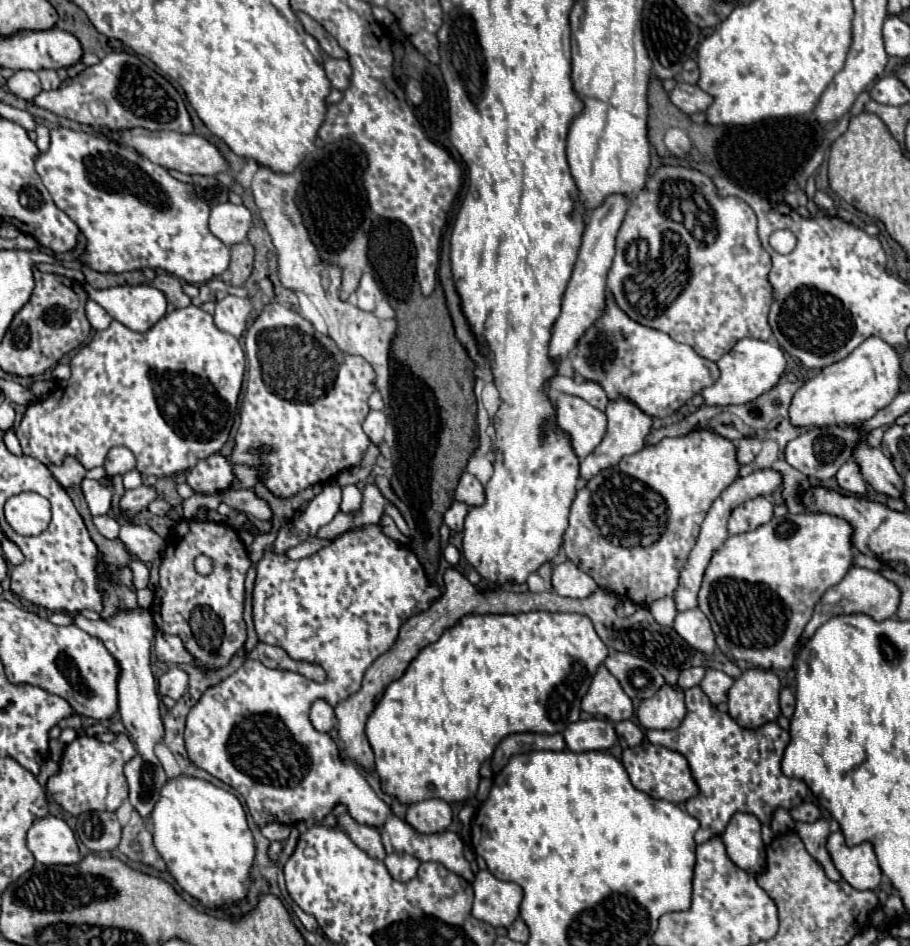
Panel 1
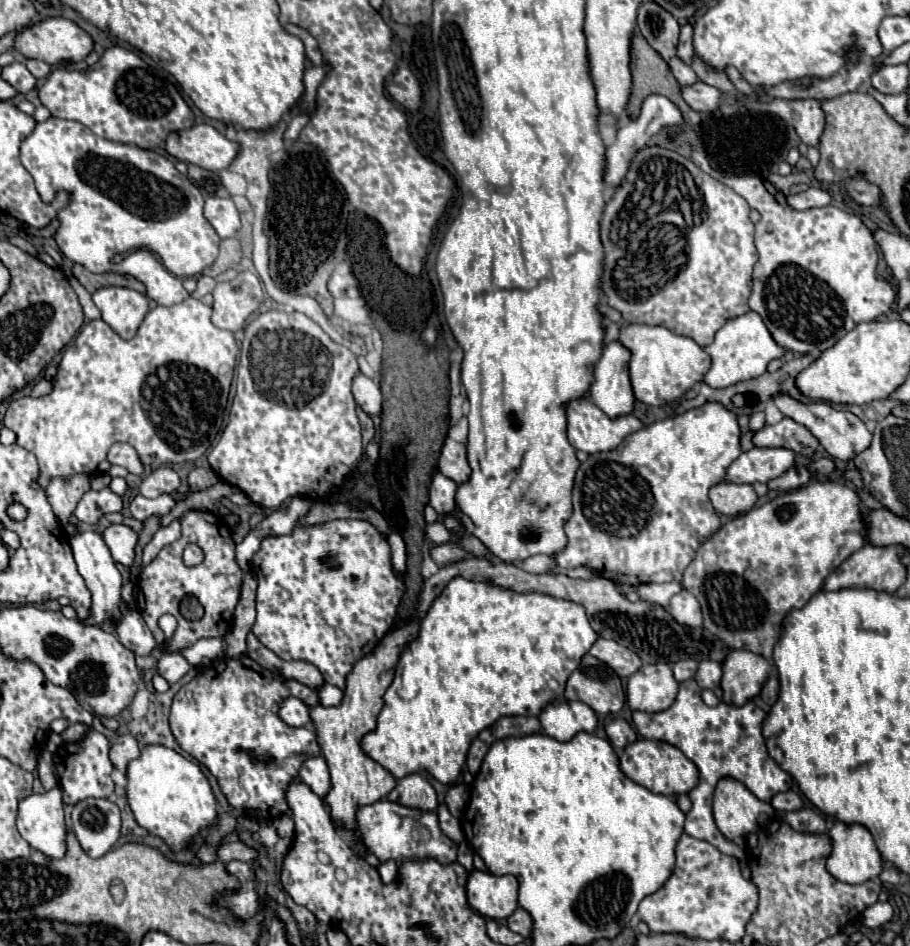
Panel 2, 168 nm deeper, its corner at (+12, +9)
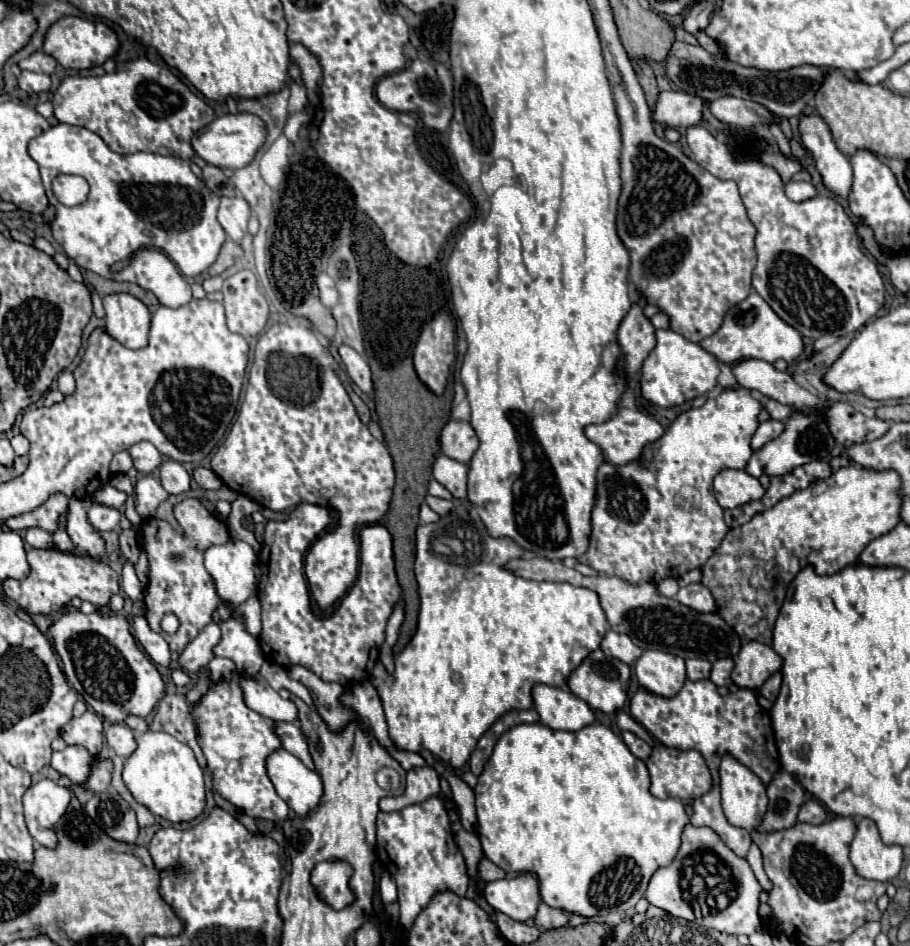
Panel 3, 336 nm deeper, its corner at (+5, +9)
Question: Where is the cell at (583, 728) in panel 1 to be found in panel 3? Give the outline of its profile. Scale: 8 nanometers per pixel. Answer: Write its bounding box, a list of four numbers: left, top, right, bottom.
[533,687,595,731]

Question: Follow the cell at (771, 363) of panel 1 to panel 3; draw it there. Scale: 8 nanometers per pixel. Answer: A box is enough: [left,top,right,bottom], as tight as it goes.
[701,291,803,367]

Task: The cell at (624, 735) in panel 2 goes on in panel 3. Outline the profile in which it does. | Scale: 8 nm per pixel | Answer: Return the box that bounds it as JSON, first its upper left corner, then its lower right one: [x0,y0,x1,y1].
[621,731,651,761]

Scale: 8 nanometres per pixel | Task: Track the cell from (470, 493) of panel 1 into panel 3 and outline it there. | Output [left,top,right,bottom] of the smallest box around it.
[441,421,479,463]

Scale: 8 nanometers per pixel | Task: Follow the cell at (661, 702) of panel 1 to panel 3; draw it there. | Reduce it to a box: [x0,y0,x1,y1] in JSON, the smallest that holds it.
[635,651,685,697]

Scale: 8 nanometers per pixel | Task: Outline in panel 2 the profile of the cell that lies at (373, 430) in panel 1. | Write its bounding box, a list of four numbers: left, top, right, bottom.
[352,373,382,415]

